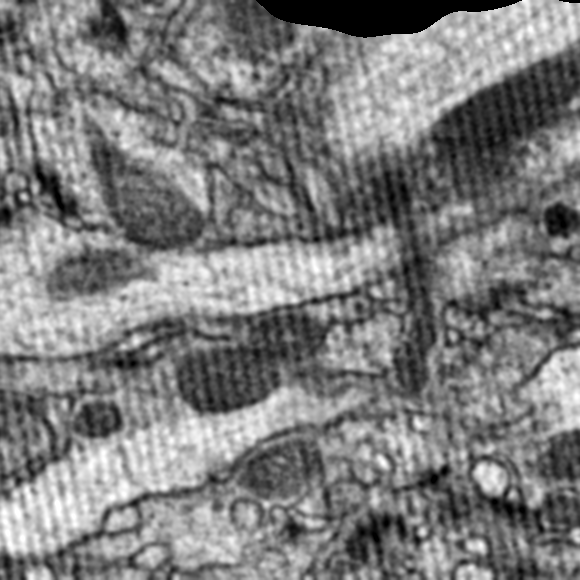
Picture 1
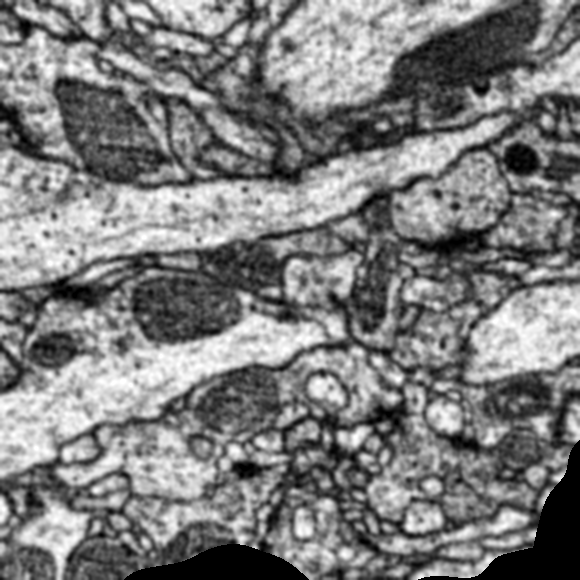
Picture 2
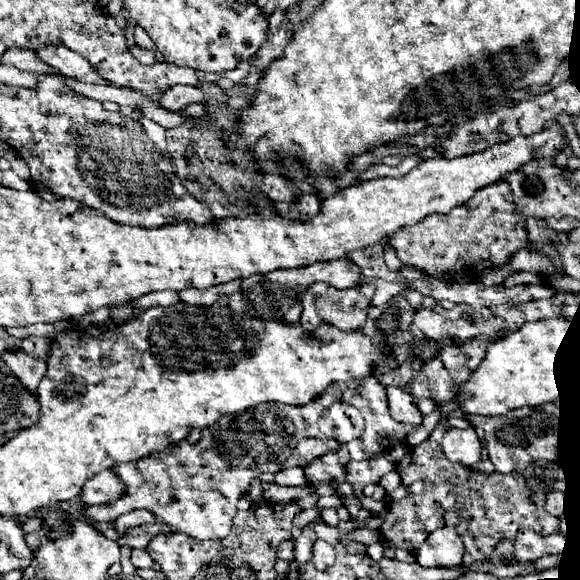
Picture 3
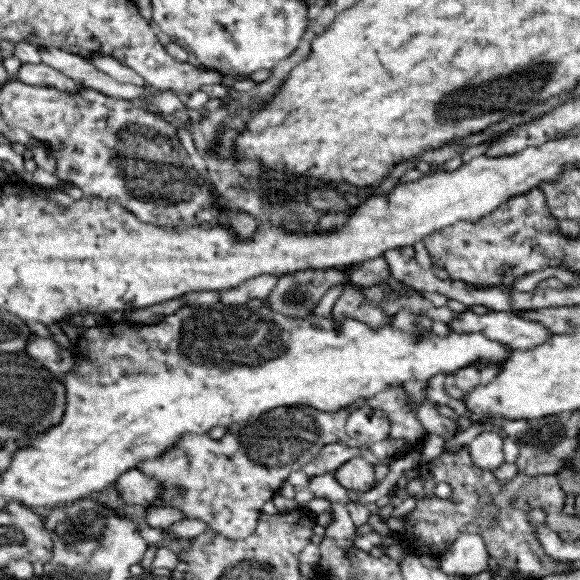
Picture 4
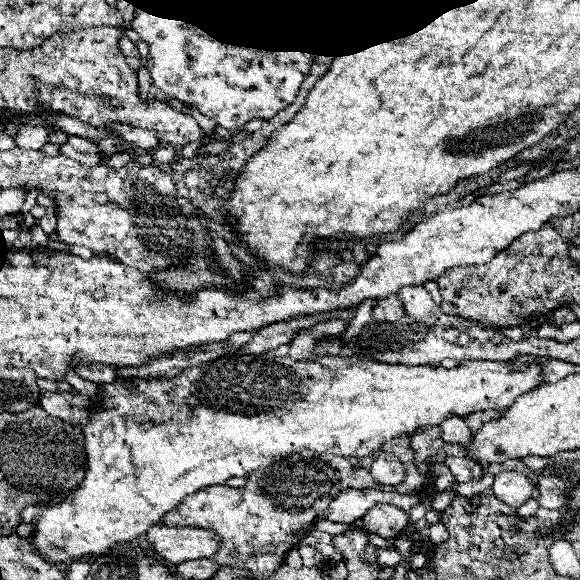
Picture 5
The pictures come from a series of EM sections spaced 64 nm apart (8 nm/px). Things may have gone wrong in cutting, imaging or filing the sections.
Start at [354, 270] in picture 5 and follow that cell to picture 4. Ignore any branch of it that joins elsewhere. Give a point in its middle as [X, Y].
[331, 221]

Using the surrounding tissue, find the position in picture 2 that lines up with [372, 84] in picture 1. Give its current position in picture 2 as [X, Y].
[335, 20]

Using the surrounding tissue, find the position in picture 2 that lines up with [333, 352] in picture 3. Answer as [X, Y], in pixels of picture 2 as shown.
[318, 321]

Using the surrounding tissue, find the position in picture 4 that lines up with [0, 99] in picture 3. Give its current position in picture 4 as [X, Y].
[32, 96]

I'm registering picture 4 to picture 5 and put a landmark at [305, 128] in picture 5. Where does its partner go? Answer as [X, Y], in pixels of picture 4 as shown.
[302, 82]

